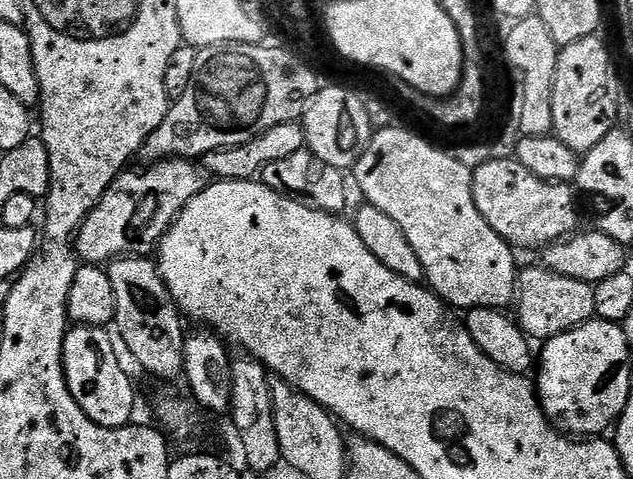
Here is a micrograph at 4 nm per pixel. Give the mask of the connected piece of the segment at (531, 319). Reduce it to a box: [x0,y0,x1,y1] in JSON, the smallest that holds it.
[516,266,596,340]

